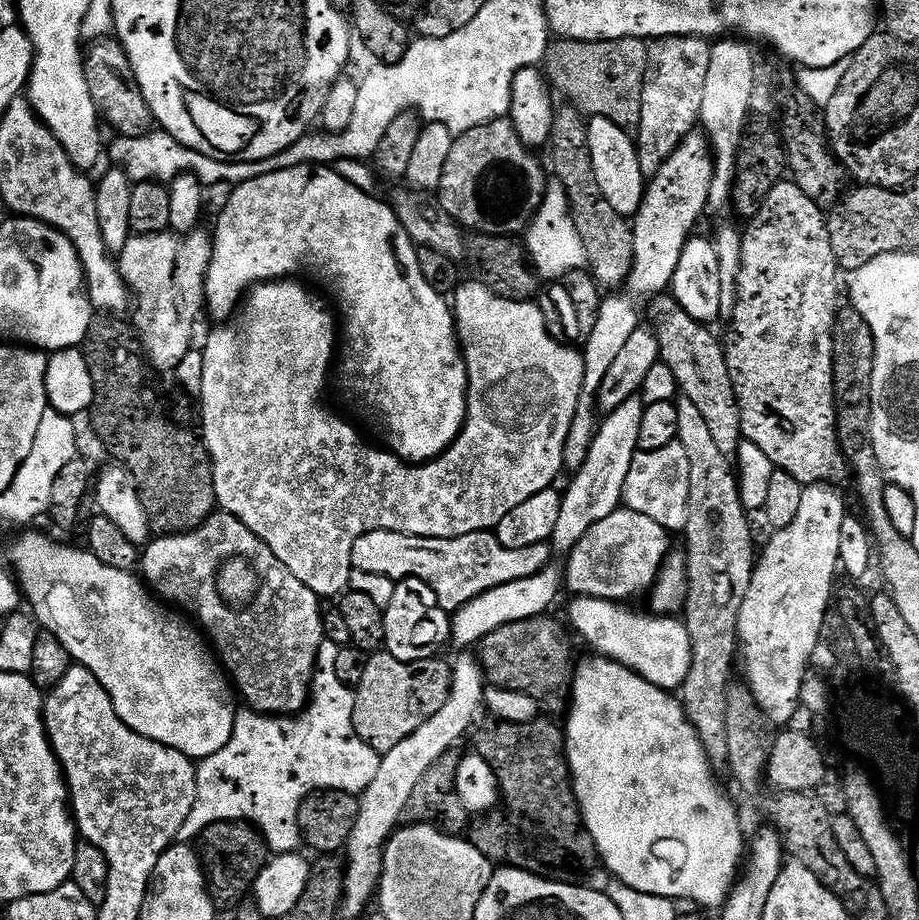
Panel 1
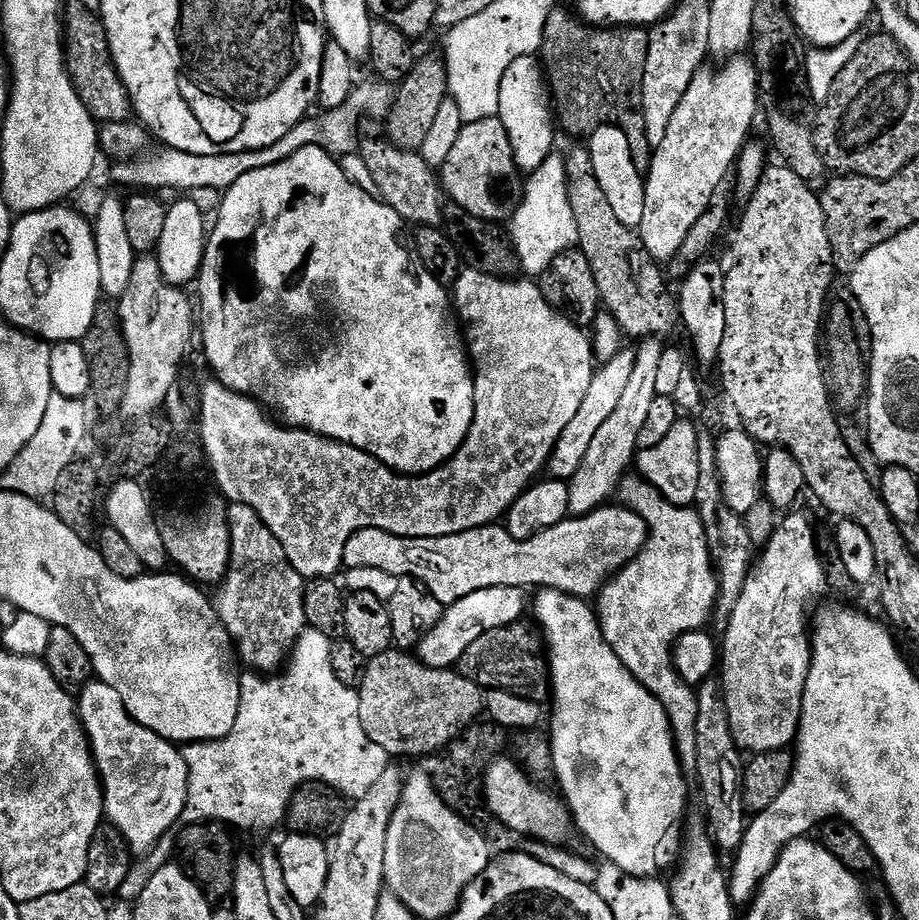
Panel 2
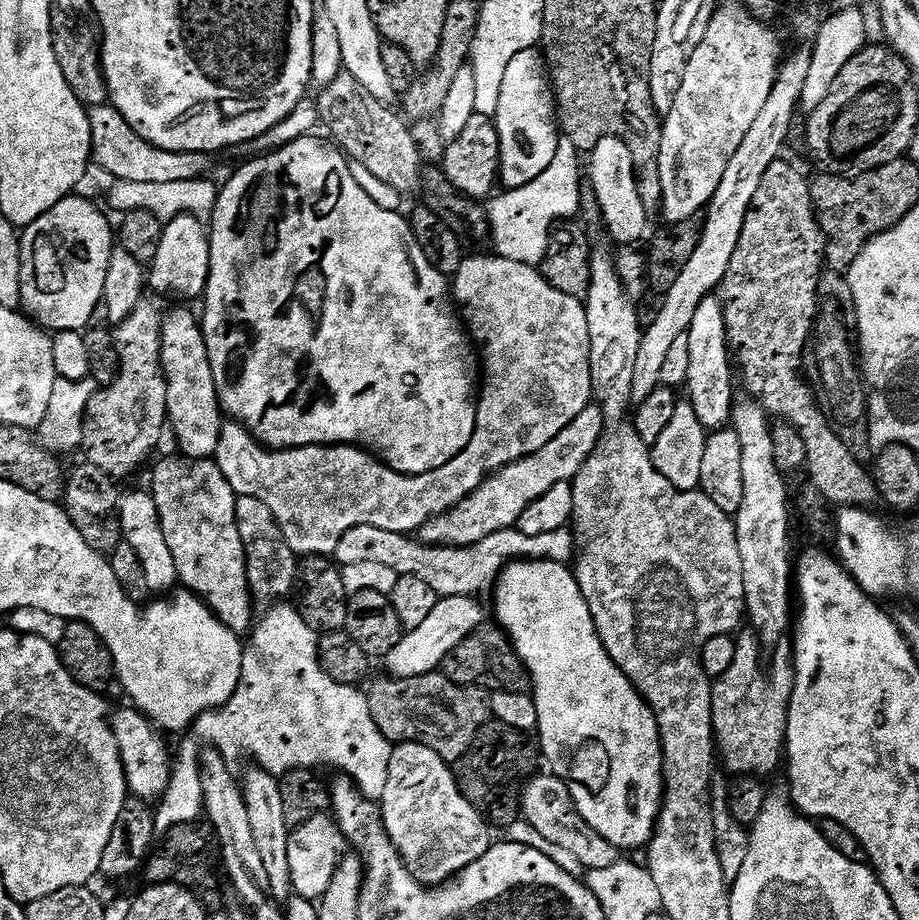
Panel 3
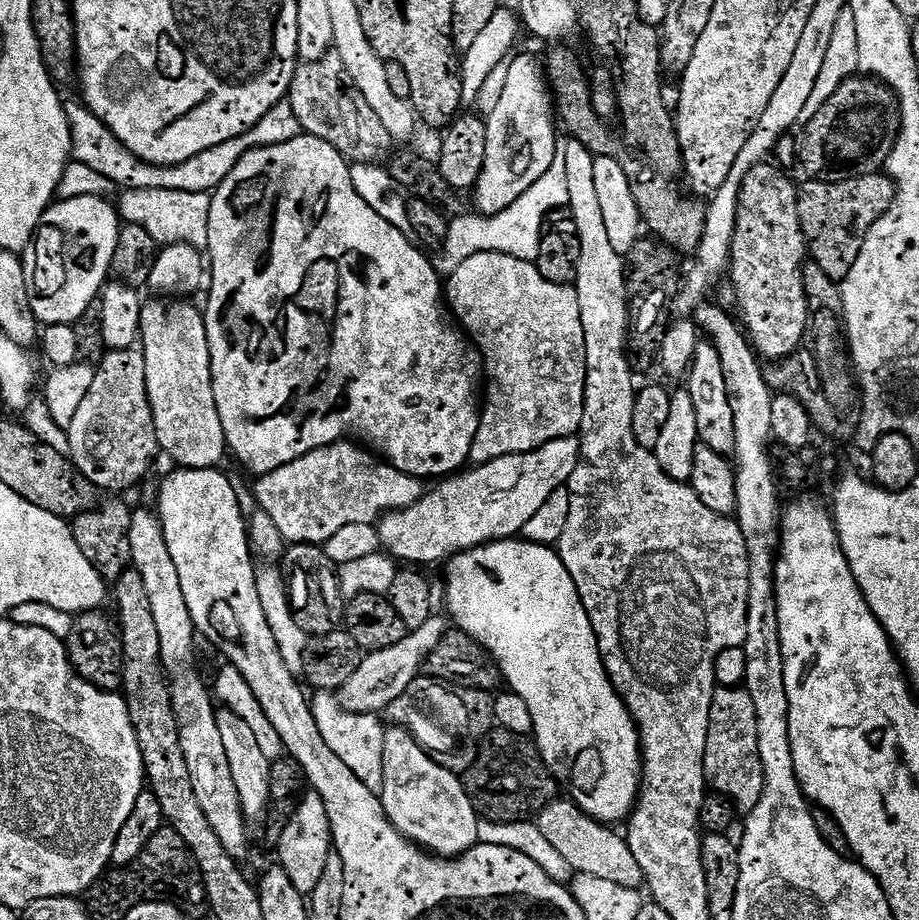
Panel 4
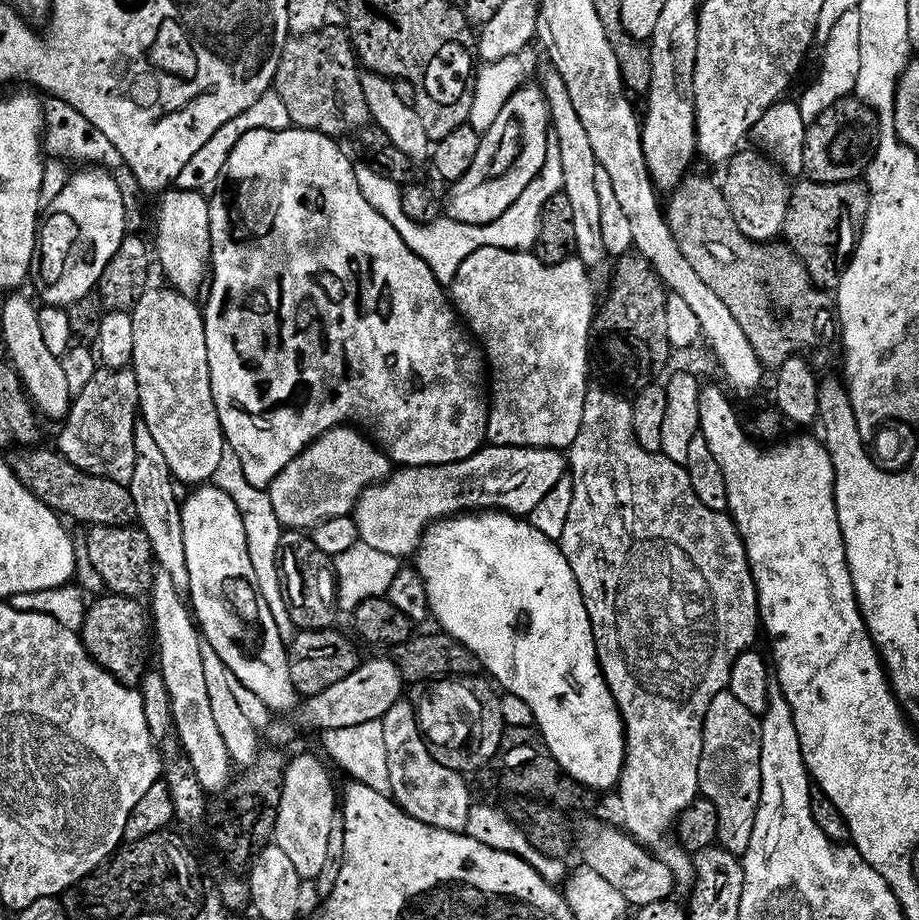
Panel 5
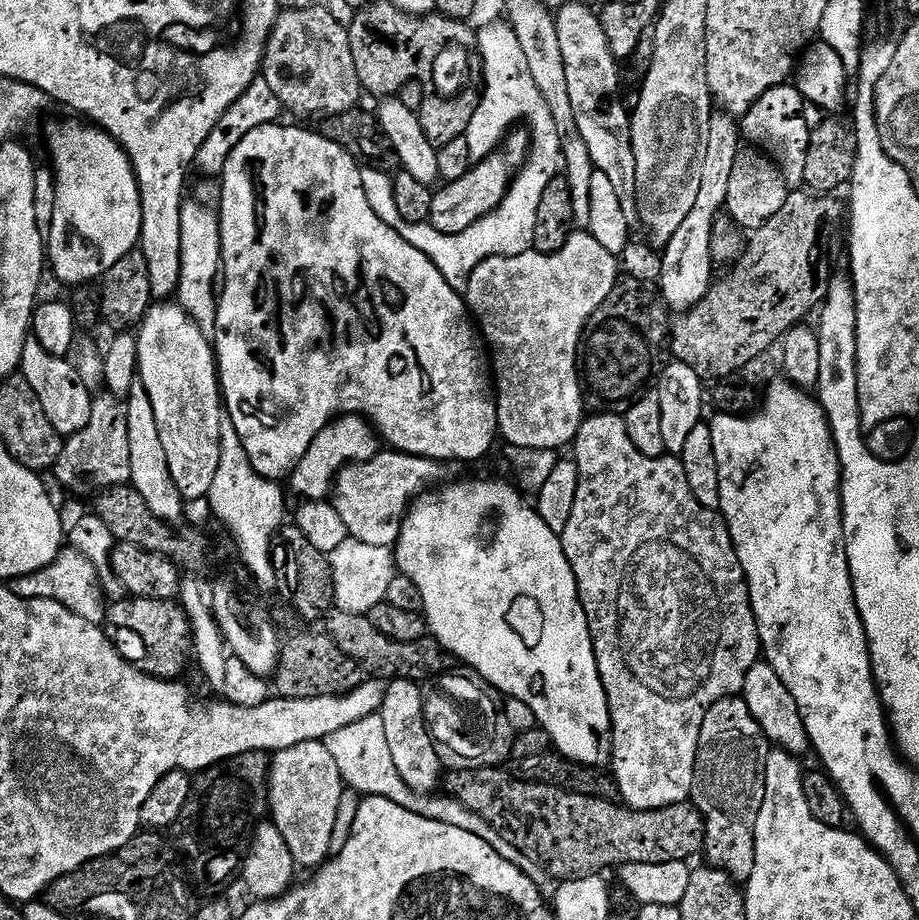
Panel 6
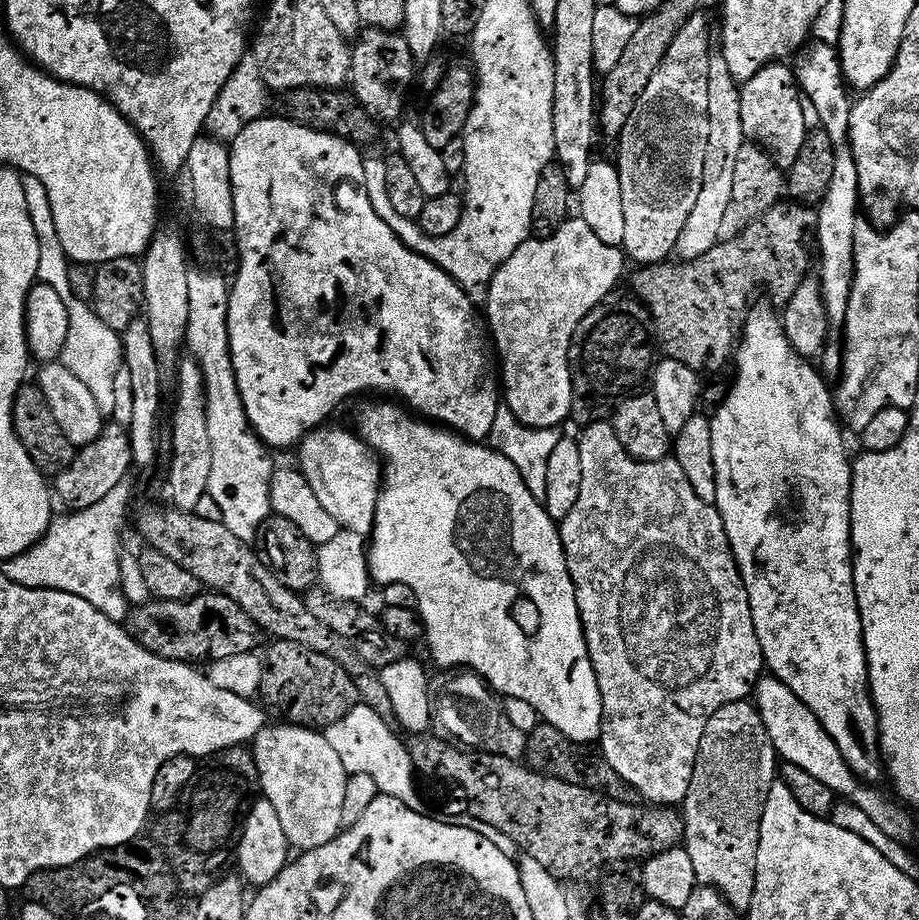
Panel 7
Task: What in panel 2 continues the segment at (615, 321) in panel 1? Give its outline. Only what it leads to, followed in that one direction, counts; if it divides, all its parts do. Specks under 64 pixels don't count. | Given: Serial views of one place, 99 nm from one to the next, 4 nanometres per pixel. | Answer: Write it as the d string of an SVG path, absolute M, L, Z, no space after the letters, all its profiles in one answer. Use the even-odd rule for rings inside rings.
M732 58L725 64L728 65L717 76L709 70L702 70L694 82L690 82L690 90L686 90L678 110L674 110L674 118L670 118L670 126L666 126L666 138L655 145L652 153L652 167L644 180L644 209L638 231L644 248L658 262L671 262L678 254L690 228L710 205L714 190L729 179L736 161L740 159L740 151L749 139L748 131L756 116L758 120L758 105L762 97L755 63L748 58Z

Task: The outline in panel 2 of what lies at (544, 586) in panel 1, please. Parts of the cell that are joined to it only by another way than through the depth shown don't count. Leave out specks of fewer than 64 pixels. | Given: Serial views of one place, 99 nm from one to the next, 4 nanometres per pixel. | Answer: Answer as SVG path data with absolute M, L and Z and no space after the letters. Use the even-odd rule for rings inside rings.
M491 588L478 590L474 594L466 594L458 602L447 605L434 630L430 630L418 645L418 659L431 668L452 668L459 665L462 654L466 654L466 646L482 638L490 630L498 626L517 623L524 612L524 607L529 607L530 600L526 597L523 588Z

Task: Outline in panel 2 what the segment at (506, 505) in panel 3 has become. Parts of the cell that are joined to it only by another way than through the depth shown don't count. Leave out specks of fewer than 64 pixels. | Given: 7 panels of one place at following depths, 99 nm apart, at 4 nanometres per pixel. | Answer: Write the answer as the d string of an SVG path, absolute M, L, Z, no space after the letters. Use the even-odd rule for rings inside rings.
M624 346L612 359L601 363L593 371L590 390L586 390L586 398L582 402L582 406L578 406L578 414L574 414L570 426L566 426L566 430L562 430L562 438L558 438L556 450L546 465L547 471L555 479L571 481L578 466L582 466L582 458L586 458L586 450L590 450L590 442L594 442L594 434L598 434L602 422L606 422L606 418L610 418L610 414L614 414L614 410L618 410L618 402L626 390L626 385L630 382L630 374L633 373L635 365L636 348Z

